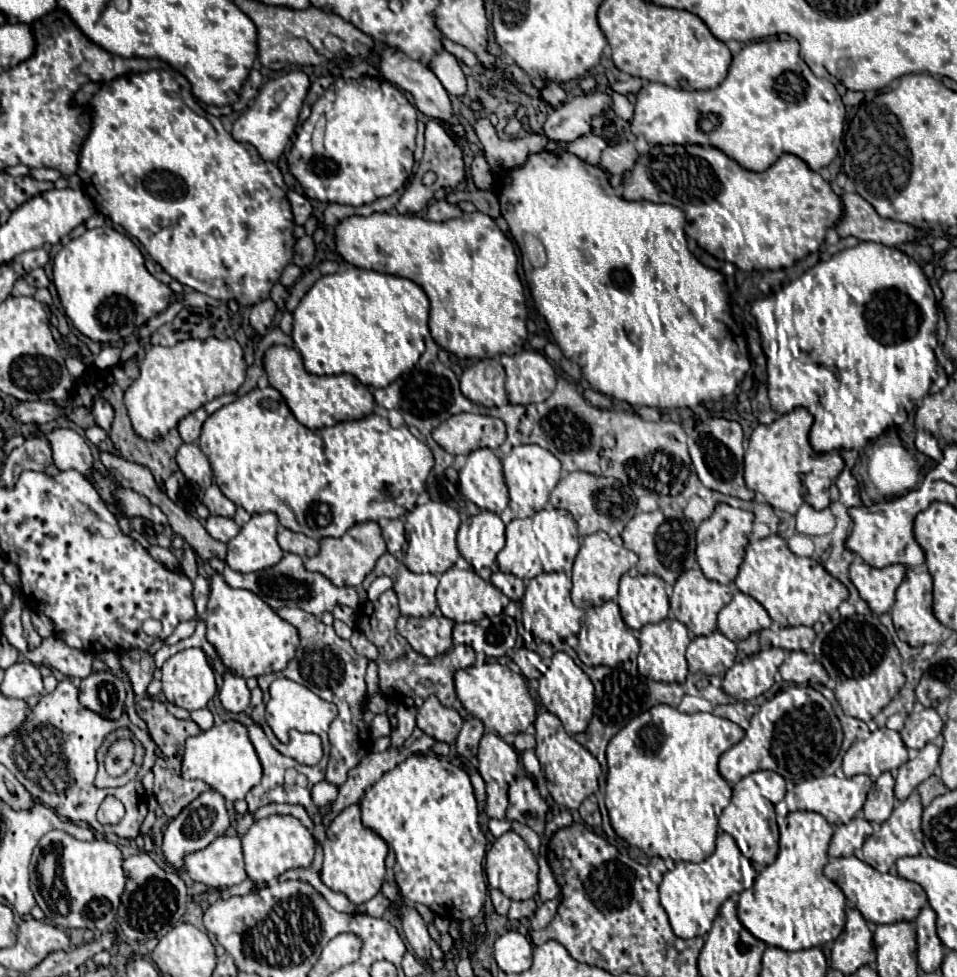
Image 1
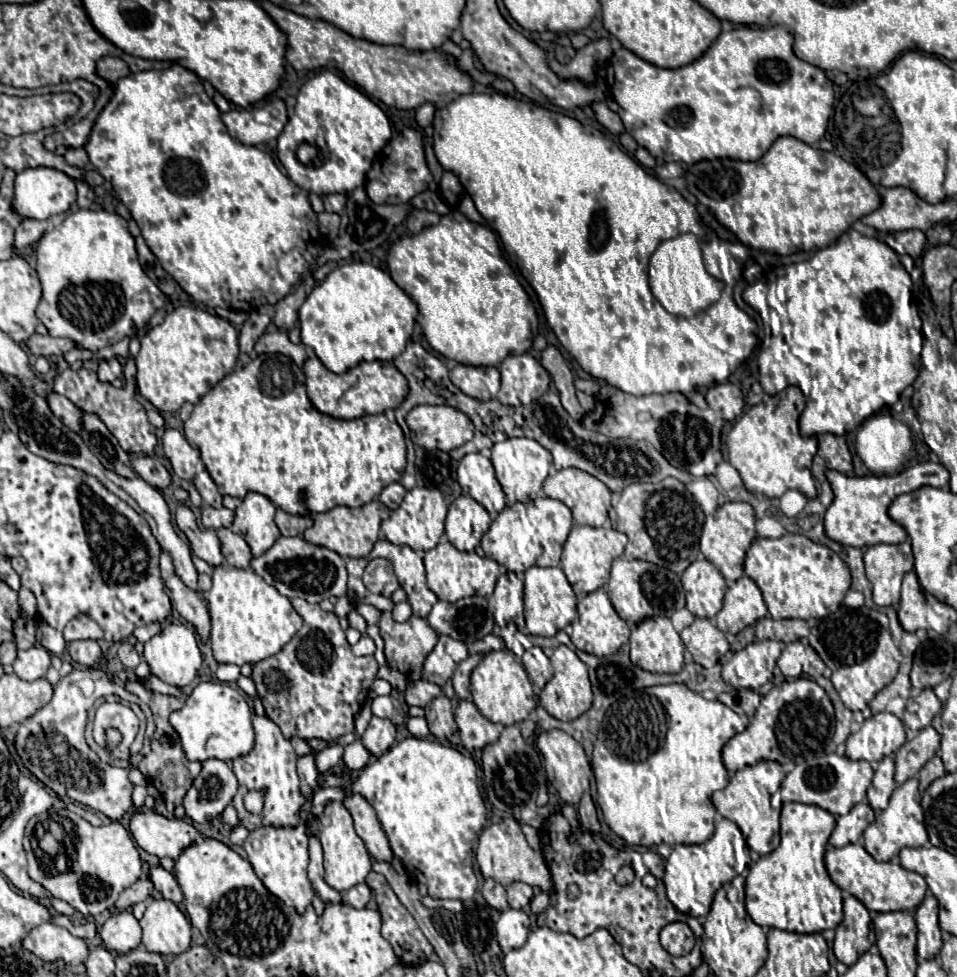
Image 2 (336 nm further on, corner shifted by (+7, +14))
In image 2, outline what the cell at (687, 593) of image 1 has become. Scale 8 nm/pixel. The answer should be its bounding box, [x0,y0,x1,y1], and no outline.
[681,556,727,618]

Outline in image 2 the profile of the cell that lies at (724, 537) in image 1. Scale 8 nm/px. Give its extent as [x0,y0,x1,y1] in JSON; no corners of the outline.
[701,502,755,580]

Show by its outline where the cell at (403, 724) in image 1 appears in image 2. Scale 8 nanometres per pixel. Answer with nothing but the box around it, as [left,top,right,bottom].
[363,716,395,756]

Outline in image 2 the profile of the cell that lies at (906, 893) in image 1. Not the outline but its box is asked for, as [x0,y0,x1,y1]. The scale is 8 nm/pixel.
[825,844,927,912]

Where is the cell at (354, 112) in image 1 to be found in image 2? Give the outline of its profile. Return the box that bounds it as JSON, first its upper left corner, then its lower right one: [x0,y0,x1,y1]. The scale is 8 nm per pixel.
[277,69,391,196]

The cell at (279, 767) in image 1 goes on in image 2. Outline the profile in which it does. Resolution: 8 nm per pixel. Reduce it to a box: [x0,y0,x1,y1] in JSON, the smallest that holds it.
[233,716,305,830]

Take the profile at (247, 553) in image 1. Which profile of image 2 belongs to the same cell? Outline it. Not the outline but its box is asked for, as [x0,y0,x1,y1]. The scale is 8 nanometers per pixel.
[231,492,281,556]

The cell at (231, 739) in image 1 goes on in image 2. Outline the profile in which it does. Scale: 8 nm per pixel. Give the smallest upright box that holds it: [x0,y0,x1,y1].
[171,682,255,762]

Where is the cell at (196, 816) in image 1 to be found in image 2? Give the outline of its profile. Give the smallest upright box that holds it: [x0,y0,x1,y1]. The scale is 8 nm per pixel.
[183,758,237,822]

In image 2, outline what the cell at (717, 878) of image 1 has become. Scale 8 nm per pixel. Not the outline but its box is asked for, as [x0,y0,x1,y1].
[663,820,751,918]

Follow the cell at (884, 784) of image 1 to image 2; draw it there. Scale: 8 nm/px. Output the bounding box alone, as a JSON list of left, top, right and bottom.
[867,758,895,810]

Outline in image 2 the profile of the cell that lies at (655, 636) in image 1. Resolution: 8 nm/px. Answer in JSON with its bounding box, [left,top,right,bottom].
[630,616,683,674]

